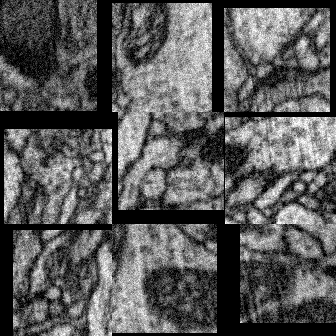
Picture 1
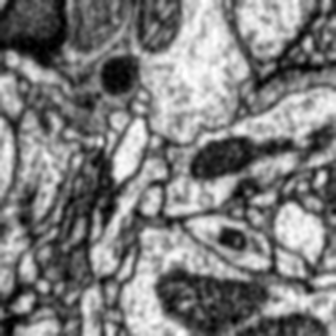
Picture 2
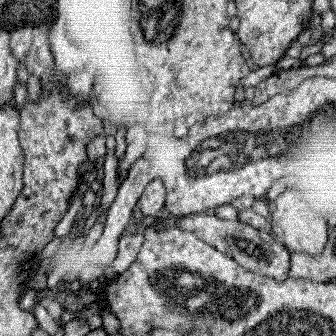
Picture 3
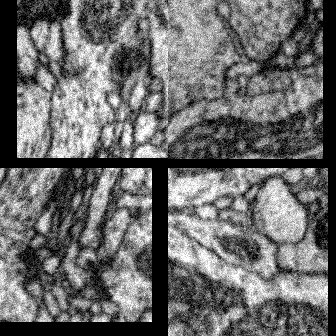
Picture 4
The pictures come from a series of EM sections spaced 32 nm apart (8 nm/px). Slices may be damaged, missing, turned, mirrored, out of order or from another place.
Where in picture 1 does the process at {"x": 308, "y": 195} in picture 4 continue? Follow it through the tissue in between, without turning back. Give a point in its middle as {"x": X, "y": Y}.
{"x": 310, "y": 201}

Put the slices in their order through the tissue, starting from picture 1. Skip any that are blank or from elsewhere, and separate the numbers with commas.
1, 2, 3, 4

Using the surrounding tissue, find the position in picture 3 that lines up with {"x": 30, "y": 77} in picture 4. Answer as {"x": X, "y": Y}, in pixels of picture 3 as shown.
{"x": 1, "y": 89}

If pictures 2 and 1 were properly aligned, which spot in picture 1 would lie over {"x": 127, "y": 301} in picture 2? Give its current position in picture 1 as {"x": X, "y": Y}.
{"x": 112, "y": 298}

